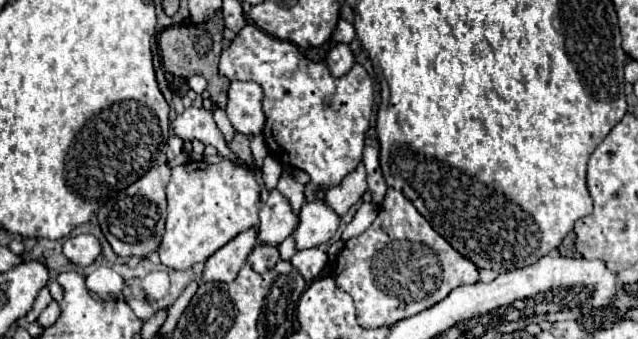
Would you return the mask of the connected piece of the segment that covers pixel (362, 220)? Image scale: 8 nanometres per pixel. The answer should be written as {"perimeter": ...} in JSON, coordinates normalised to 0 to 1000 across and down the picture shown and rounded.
{"perimeter":[[[578,593],[578,599],[566,599],[566,611],[560,617],[560,628],[553,634],[553,652],[541,670],[541,681],[538,681],[534,699],[544,711],[547,699],[566,693],[566,687],[585,658],[585,646],[591,640],[591,622],[594,622],[594,611],[591,611],[585,593]]]}

